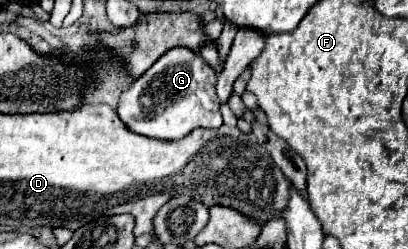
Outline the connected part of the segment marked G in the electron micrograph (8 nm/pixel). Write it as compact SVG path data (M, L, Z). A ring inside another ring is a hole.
M172 48L120 94L116 114L128 130L162 140L180 140L194 128L218 128L222 114L216 96L216 72L198 52Z

